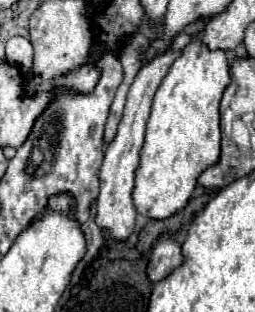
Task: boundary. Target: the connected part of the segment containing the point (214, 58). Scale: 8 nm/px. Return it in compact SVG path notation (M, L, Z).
M198 30L182 48L182 54L170 66L152 102L132 192L136 210L148 218L170 218L182 210L196 188L198 174L208 166L214 166L220 156L218 106L230 84L230 62L226 50L206 48L202 36L204 30Z

